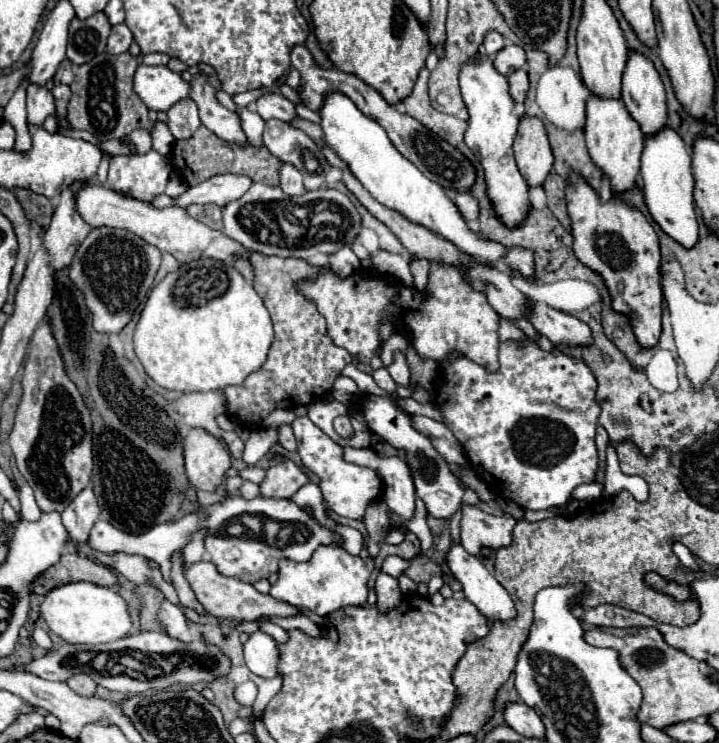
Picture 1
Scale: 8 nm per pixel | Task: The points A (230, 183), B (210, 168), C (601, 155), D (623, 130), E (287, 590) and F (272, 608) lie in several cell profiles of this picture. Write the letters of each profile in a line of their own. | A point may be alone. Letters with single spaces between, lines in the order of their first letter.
A
B
C D
E
F

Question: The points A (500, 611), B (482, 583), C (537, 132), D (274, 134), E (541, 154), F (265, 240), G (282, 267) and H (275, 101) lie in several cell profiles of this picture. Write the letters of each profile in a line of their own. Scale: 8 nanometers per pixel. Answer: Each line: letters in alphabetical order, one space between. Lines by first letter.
A B
C E
D
F
G
H

